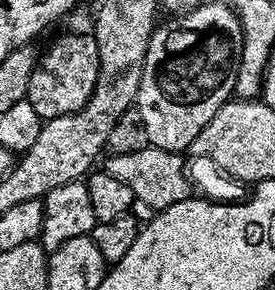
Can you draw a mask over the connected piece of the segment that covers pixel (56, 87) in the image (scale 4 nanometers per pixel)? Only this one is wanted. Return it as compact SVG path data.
M92 32L85 33L65 33L62 37L57 37L46 49L40 50L37 58L37 65L31 71L31 79L27 83L27 95L25 100L35 107L35 111L45 121L55 119L59 115L71 115L79 111L91 99L91 95L97 86L99 79L99 47L95 43Z

